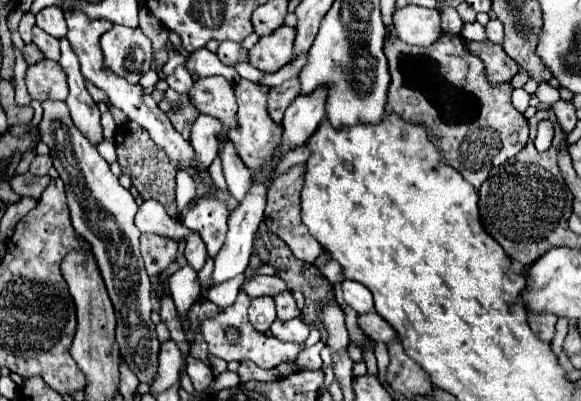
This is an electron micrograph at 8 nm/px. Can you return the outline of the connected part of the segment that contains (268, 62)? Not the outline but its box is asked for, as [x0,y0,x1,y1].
[251,25,295,73]

